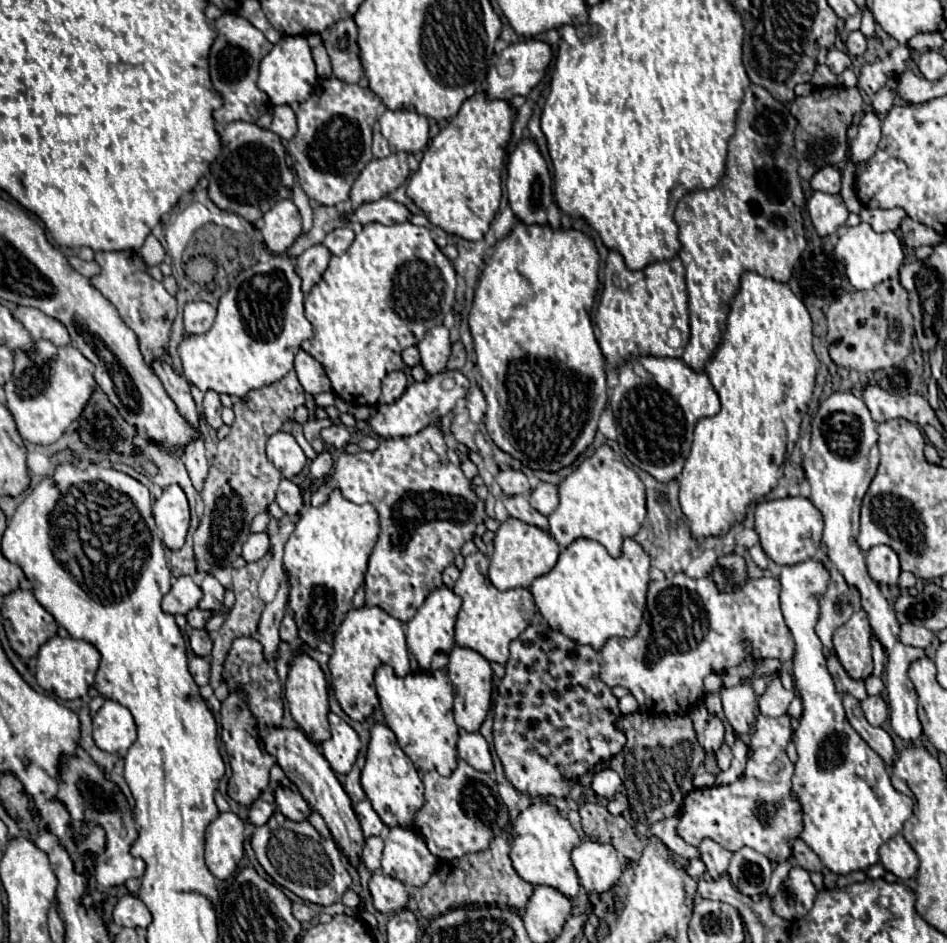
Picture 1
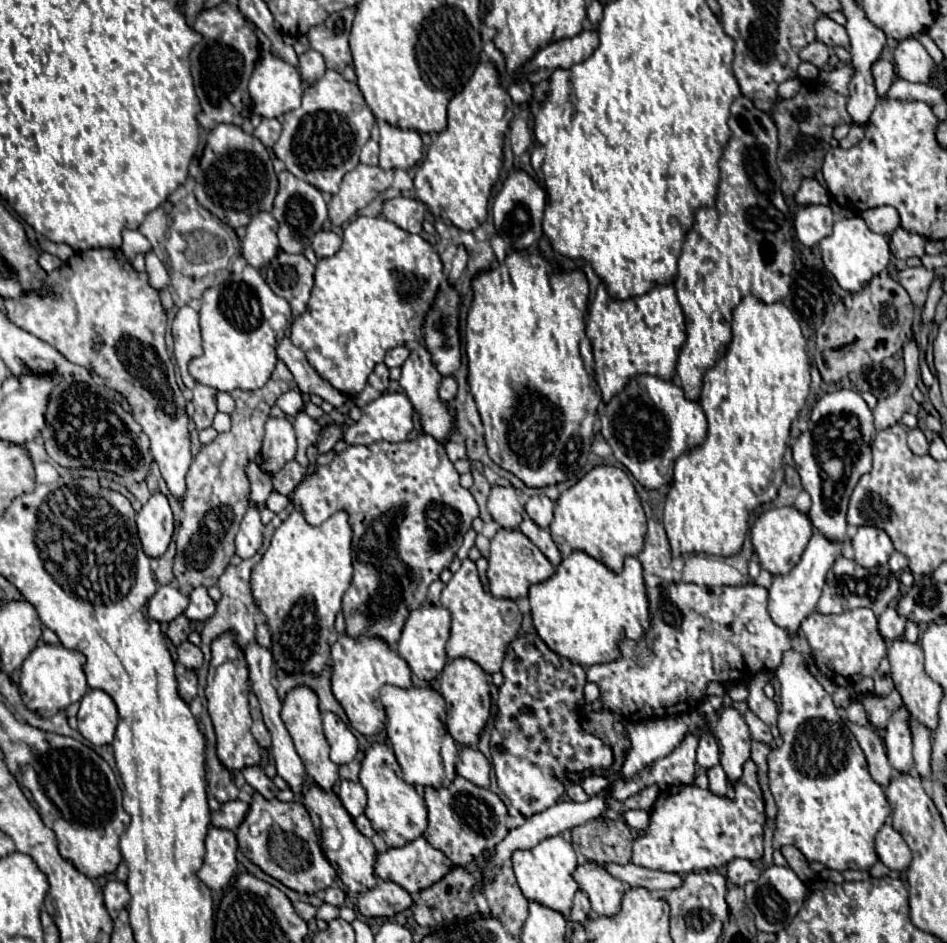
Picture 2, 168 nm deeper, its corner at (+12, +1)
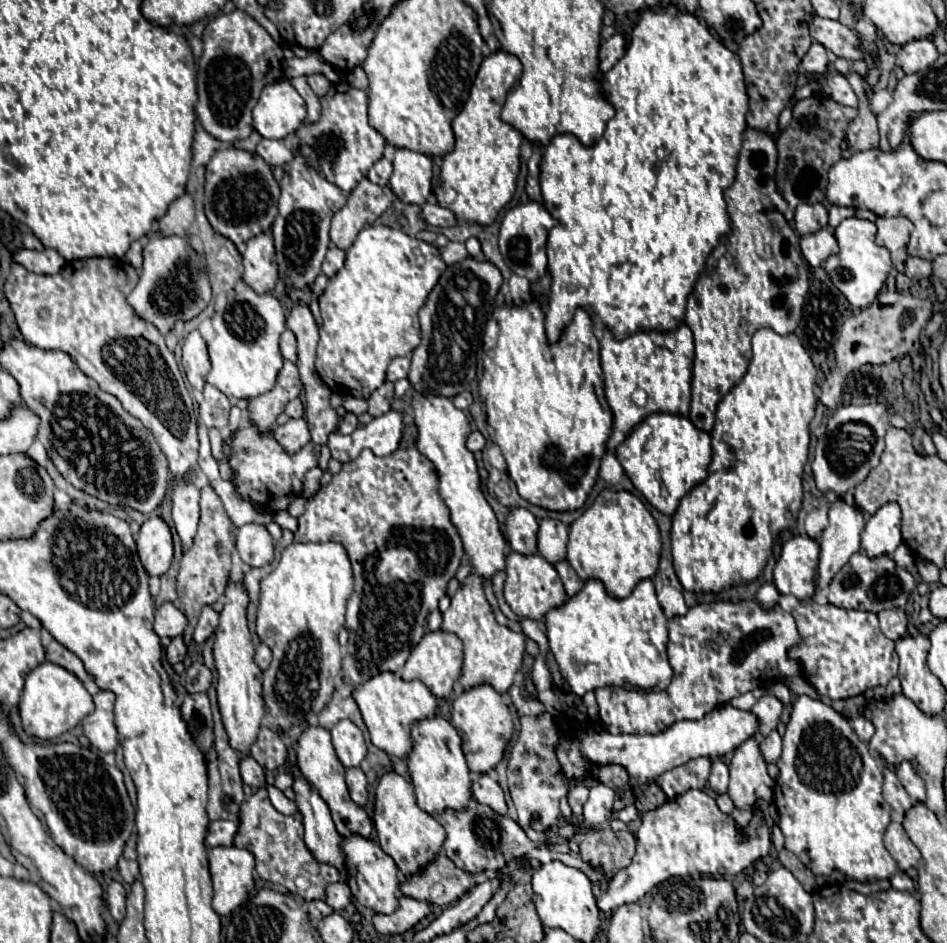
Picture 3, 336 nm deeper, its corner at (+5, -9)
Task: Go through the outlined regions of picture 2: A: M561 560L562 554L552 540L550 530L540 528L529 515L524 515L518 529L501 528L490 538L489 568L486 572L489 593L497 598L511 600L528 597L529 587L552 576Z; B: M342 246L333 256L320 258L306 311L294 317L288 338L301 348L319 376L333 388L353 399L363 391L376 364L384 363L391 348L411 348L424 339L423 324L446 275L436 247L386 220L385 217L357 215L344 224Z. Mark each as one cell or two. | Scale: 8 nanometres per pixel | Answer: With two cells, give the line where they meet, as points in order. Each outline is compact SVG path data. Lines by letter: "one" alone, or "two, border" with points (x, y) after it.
A: two, border (517, 529), (537, 547), (555, 566)
B: one

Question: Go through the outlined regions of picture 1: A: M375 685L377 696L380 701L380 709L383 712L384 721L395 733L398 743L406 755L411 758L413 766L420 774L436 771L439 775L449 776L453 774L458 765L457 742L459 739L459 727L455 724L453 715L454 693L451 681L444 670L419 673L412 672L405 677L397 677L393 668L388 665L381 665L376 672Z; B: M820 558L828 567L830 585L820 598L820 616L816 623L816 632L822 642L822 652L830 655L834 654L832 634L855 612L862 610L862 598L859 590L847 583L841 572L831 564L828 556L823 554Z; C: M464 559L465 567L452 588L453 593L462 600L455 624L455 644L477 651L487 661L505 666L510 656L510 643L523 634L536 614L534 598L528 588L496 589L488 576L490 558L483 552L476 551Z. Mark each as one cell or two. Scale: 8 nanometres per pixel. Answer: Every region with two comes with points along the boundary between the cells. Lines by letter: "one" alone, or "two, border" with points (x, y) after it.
A: one
B: one
C: one

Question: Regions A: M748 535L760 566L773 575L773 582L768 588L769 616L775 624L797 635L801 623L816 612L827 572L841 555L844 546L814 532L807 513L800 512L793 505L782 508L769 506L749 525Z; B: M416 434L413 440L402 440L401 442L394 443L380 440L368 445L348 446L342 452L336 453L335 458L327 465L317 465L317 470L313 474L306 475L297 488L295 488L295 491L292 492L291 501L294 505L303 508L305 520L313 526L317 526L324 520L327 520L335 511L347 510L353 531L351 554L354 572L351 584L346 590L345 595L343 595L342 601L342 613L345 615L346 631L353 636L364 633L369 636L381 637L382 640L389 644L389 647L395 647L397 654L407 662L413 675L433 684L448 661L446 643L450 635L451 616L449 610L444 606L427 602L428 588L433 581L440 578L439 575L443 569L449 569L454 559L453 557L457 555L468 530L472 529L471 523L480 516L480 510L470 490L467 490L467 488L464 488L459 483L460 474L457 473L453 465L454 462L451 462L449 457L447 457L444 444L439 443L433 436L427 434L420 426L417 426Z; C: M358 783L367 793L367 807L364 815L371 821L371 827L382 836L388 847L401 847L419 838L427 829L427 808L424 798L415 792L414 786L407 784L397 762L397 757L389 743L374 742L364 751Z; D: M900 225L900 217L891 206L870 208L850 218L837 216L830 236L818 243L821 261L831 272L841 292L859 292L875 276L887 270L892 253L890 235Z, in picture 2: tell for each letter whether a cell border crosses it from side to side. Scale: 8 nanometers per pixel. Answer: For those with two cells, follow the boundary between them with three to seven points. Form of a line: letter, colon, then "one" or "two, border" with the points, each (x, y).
A: two, border (814, 532), (790, 570), (787, 573), (773, 575)
B: two, border (426, 602), (414, 608), (407, 615), (394, 646)
C: one
D: two, border (859, 213), (864, 223), (870, 229), (888, 236)

